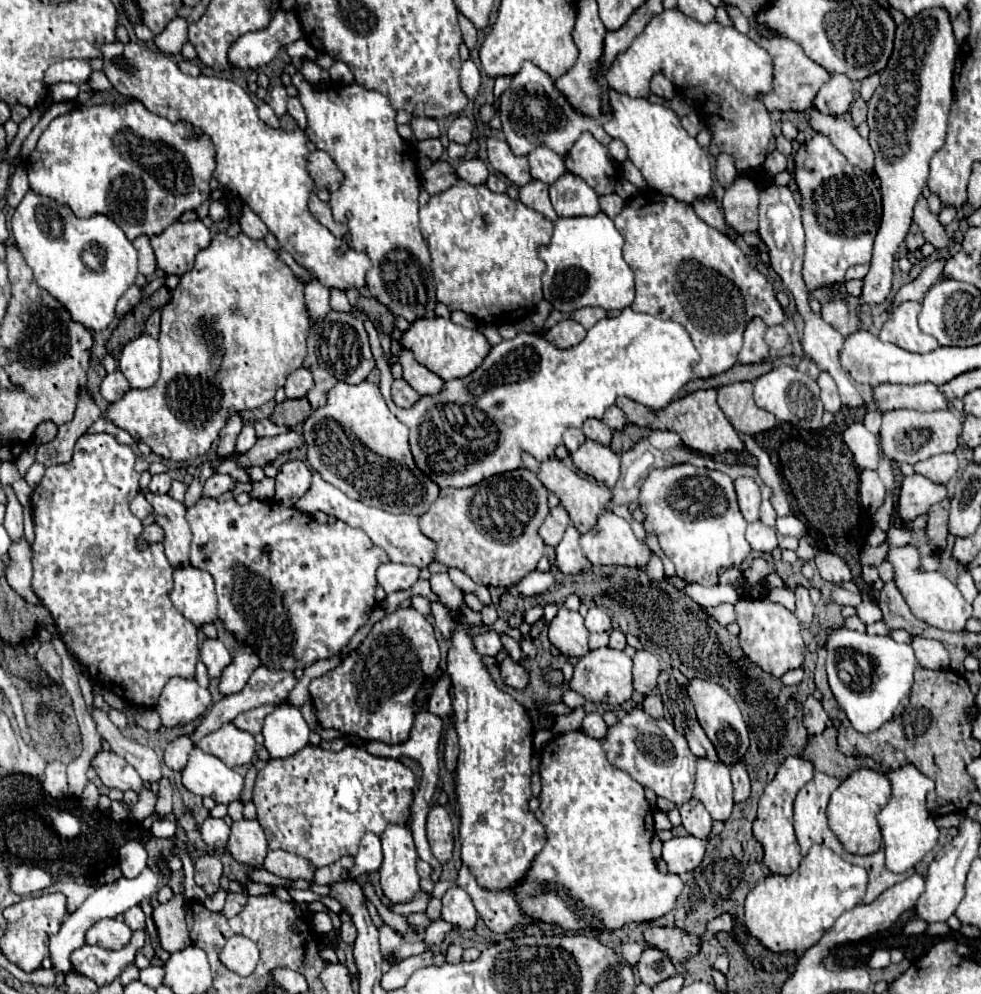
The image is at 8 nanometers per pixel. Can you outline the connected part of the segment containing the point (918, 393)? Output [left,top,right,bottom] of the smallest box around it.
[874,383,950,411]

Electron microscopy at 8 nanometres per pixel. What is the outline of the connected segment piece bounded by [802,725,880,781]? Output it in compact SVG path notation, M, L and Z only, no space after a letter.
M828 725L822 735L808 739L808 745L806 745L802 757L814 765L814 771L822 771L822 773L836 777L836 779L842 779L842 781L850 773L854 773L856 769L862 769L862 767L868 767L874 771L880 769L878 763L874 763L868 757L842 755L836 747L836 729L832 725Z

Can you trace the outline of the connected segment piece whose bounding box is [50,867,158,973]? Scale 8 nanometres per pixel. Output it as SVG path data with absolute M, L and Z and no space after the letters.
M146 867L146 869L140 873L140 877L134 877L134 879L120 877L120 879L114 881L114 883L96 887L96 891L94 891L74 913L70 913L70 915L62 921L60 931L50 937L50 959L52 959L52 967L54 967L56 971L60 971L60 973L70 971L70 969L72 969L72 965L70 965L70 953L72 953L74 949L78 949L78 947L84 945L84 935L86 935L86 931L88 931L96 921L100 921L100 919L114 919L114 917L126 913L130 907L142 903L144 899L150 899L156 891L158 891L158 877L156 877L156 873L154 873L150 867Z

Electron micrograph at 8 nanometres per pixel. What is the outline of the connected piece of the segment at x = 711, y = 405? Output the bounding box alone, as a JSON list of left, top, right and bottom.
[616,389,744,455]

